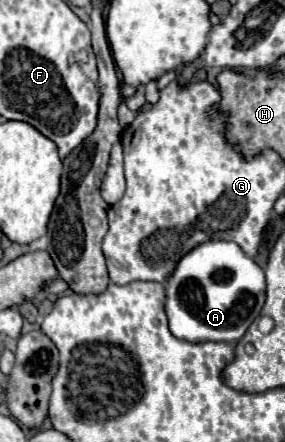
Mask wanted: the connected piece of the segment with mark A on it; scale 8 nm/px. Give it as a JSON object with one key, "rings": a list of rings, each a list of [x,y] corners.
{"rings":[[[207,241],[189,251],[167,281],[167,317],[175,337],[237,343],[265,305],[265,273],[233,241]]]}

